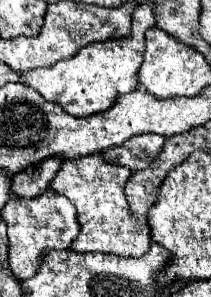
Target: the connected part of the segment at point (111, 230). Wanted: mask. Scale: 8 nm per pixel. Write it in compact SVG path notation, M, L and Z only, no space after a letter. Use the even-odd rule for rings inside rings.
M102 152L82 156L78 160L64 160L50 188L56 194L66 196L78 210L80 234L72 240L72 250L76 252L108 252L116 256L140 258L150 248L150 228L138 222L128 208L124 186L132 172L124 166L116 166L104 160Z

